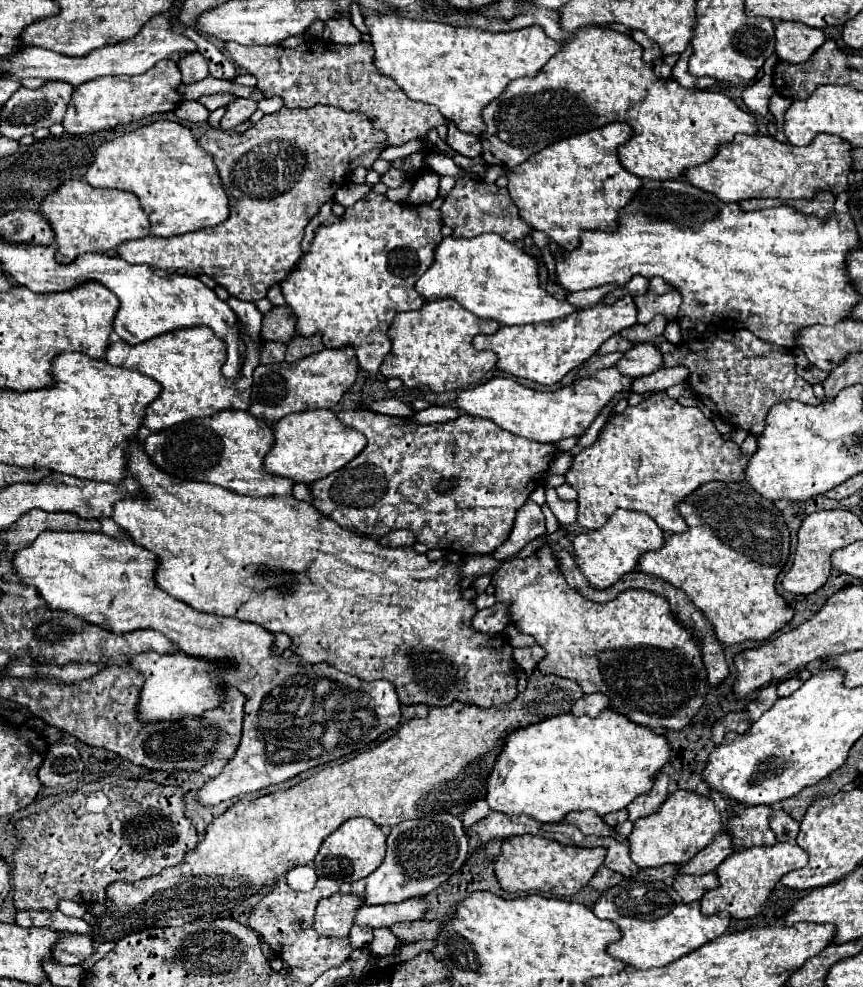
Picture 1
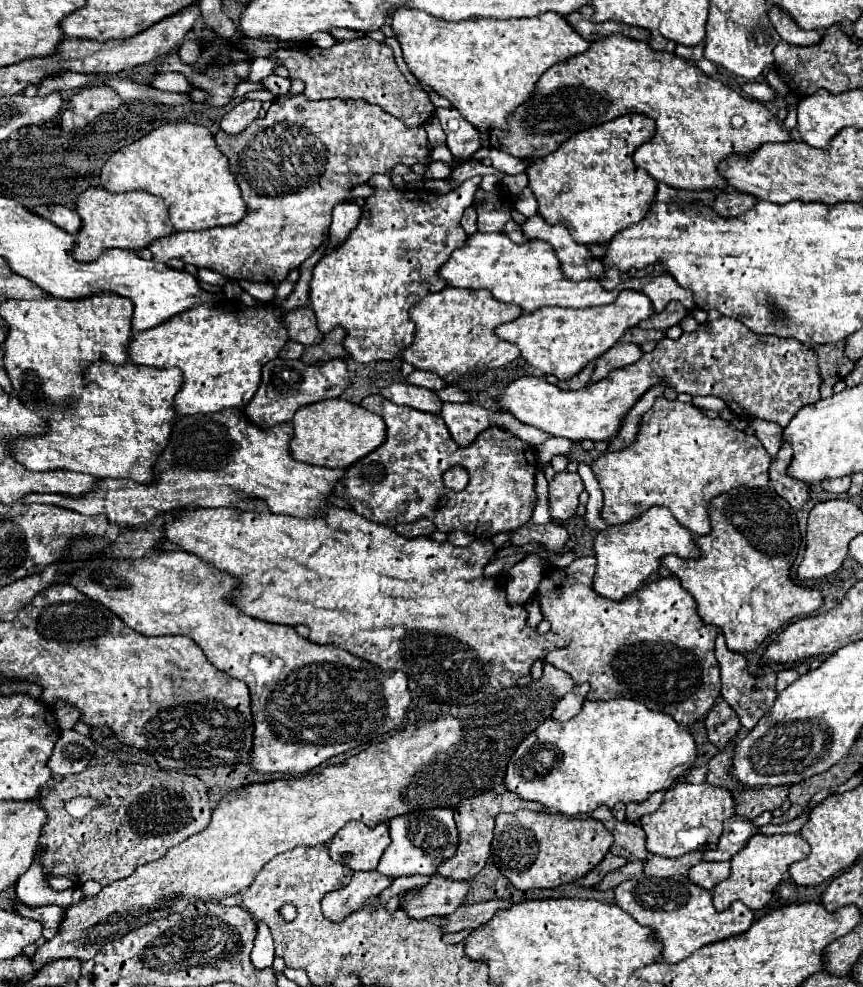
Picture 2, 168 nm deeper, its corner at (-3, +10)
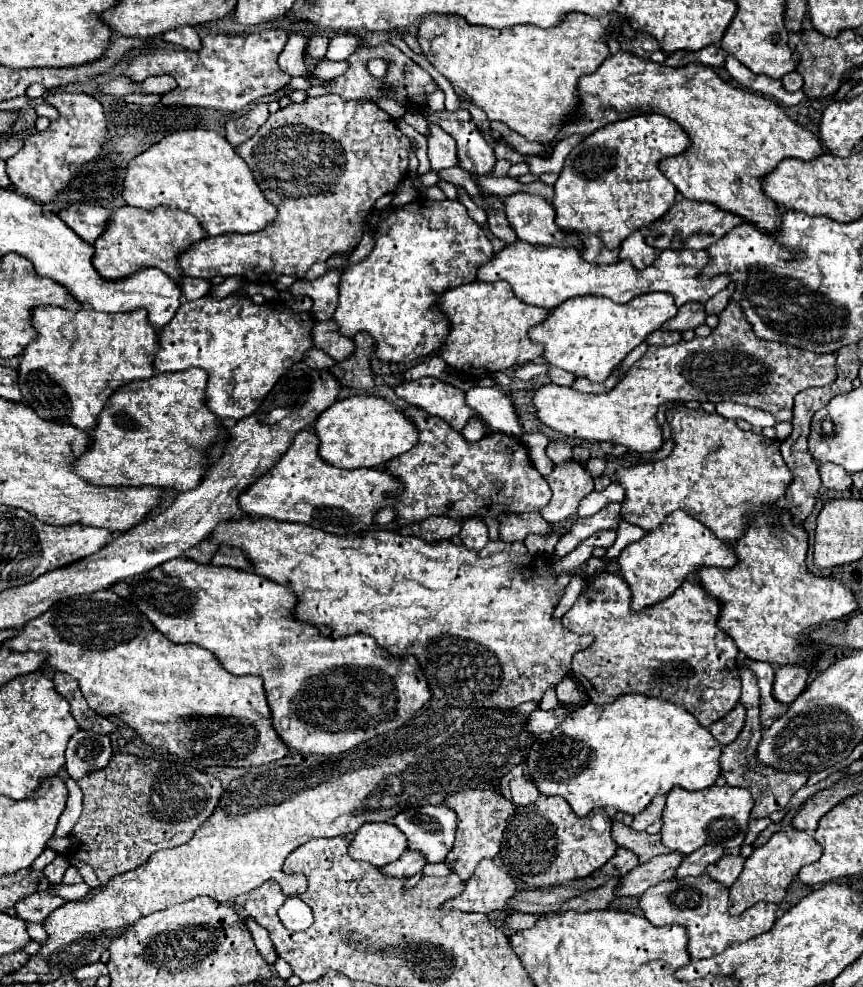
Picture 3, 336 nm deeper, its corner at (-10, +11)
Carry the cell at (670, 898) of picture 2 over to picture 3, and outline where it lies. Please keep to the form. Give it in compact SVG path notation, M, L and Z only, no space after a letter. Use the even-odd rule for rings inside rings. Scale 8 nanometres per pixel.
M709 874L697 876L697 878L683 878L683 880L671 880L657 886L651 886L641 896L641 908L645 912L645 918L655 926L665 924L681 924L689 932L689 954L693 960L711 958L715 954L721 954L725 948L733 944L747 942L767 930L773 928L777 920L777 904L759 902L745 910L739 916L731 916L727 910L727 898L729 888L713 880Z

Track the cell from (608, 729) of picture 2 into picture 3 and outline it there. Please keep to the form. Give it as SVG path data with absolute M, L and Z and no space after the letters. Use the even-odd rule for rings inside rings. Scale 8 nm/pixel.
M623 694L623 696L619 696L619 700L615 700L613 704L607 704L607 706L599 706L599 704L589 702L581 710L569 714L555 730L539 736L537 742L529 748L527 774L531 776L533 784L539 788L541 794L545 794L545 796L563 796L571 804L571 808L575 810L577 816L587 816L593 808L605 808L609 812L627 812L627 814L635 816L635 814L643 812L657 794L667 794L673 786L681 786L681 788L687 788L687 790L703 790L707 786L713 786L715 780L721 774L721 764L719 764L721 752L723 752L723 746L711 736L711 732L707 728L703 728L697 722L697 718L687 708L675 706L673 702L667 702L663 698L651 698L651 696L645 696L645 694Z

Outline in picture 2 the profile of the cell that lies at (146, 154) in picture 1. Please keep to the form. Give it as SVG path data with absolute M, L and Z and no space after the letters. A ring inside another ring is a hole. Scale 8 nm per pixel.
M190 121L164 123L154 131L150 131L148 135L140 137L138 141L112 153L100 171L100 183L104 189L112 193L148 191L152 195L162 197L166 201L166 209L176 231L198 231L198 229L210 229L216 225L234 225L246 213L240 187L232 177L232 173L228 171L226 155L220 153L220 149L216 147L214 135L206 127Z

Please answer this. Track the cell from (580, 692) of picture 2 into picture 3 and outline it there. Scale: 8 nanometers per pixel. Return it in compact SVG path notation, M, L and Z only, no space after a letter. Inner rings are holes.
M559 704L559 708L551 710L551 712L545 712L545 710L537 708L529 714L529 718L525 722L525 730L529 734L537 734L537 736L543 734L543 732L551 732L553 728L557 728L557 724L561 720L567 718L567 714L569 714L569 710L567 710L565 704Z

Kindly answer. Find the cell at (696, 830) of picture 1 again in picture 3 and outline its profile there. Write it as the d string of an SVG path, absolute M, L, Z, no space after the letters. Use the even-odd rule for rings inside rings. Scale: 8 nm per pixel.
M715 784L705 790L691 792L683 790L681 786L675 786L667 794L667 806L663 810L663 828L661 828L663 846L681 854L691 854L705 844L721 846L725 850L737 850L741 848L747 836L751 808L753 808L751 792L743 788Z

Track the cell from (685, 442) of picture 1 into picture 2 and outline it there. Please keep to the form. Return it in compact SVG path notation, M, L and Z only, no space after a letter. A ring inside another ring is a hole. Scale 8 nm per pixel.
M660 395L656 401L664 401L664 405L654 405L648 413L644 413L638 425L636 439L630 445L620 451L606 451L590 465L604 493L604 507L600 511L600 517L608 525L620 525L652 505L662 505L670 509L670 513L682 527L690 529L694 535L706 535L710 533L710 519L706 513L706 505L710 503L710 499L740 485L766 487L768 461L772 461L772 457L766 453L756 435L738 431L724 419L710 419L692 403L682 403L678 399L670 401L664 395Z

